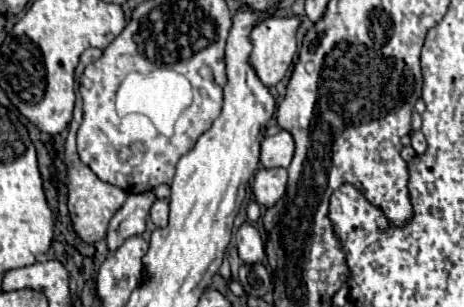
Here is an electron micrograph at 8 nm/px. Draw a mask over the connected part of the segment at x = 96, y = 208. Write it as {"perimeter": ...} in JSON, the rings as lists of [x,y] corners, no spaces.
{"perimeter":[[[86,50],[80,57],[79,64],[75,70],[75,92],[76,102],[73,110],[73,120],[69,125],[69,133],[67,136],[67,144],[65,144],[65,162],[67,162],[67,178],[69,178],[69,198],[67,198],[67,206],[69,206],[69,214],[73,220],[73,228],[79,234],[79,238],[87,244],[95,244],[99,240],[105,240],[107,236],[107,226],[109,220],[115,216],[115,210],[119,210],[119,206],[123,206],[123,202],[127,200],[127,192],[111,186],[107,182],[101,182],[93,170],[81,162],[79,154],[77,153],[76,134],[83,117],[83,102],[79,92],[79,78],[88,63],[95,60],[95,53],[92,50]]]}

